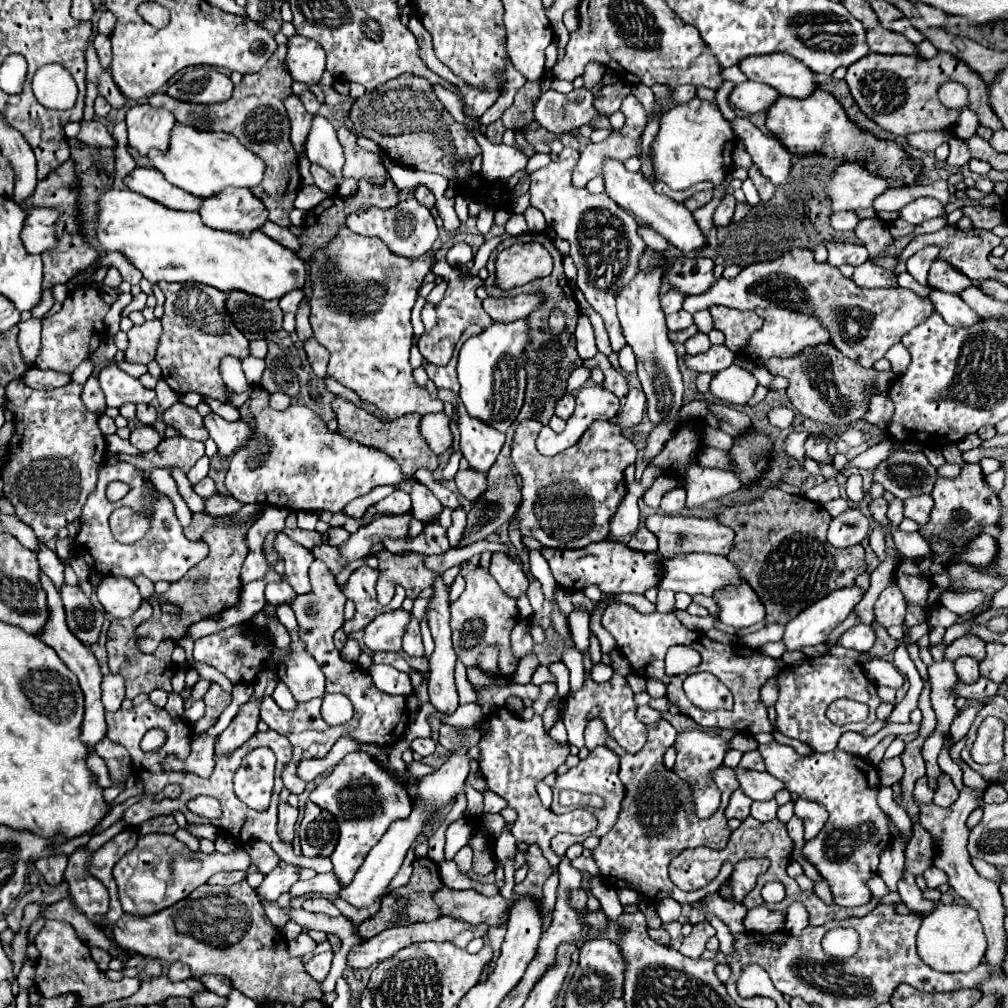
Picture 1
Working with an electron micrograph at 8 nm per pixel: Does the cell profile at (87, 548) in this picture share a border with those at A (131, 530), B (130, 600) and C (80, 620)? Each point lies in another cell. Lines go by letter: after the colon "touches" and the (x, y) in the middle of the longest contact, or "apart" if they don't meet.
A: touches (134, 508)
B: touches (118, 575)
C: apart

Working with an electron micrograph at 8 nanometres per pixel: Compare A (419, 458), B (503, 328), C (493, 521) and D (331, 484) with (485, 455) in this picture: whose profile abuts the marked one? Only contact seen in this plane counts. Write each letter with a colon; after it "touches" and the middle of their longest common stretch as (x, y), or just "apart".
A: apart
B: touches (478, 417)
C: touches (496, 458)
D: apart

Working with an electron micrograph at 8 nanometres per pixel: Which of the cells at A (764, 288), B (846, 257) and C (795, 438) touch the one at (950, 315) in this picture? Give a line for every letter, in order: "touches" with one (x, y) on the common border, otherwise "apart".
A: touches (932, 304)
B: apart
C: apart

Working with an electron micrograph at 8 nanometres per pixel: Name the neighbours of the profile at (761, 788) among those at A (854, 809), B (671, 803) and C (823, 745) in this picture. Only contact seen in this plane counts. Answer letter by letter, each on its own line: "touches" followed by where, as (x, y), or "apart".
A: touches (776, 777)
B: touches (736, 778)
C: apart

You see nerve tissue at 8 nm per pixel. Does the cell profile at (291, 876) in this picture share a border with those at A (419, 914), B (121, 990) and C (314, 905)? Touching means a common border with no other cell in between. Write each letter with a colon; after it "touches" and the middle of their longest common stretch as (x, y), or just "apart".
A: apart
B: apart
C: apart

